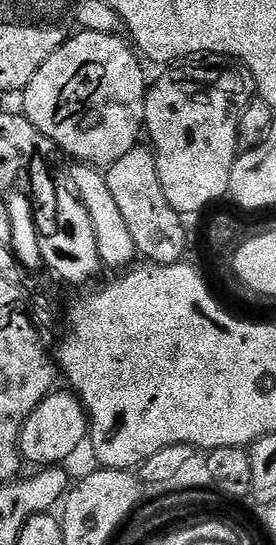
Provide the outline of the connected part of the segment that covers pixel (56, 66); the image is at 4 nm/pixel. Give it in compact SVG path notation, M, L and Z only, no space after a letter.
M78 31L75 37L74 34L67 36L60 51L56 51L56 55L52 55L52 59L48 59L36 75L32 75L32 83L28 83L21 94L26 120L32 122L46 140L54 142L59 150L63 149L68 156L74 157L70 159L75 162L86 161L89 165L108 167L116 163L116 159L124 159L124 155L128 155L128 151L132 151L143 136L148 80L142 74L143 62L139 54L120 38L112 33L85 31Z

